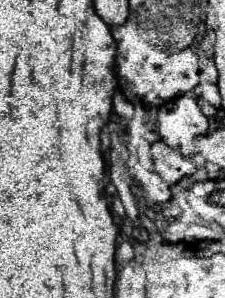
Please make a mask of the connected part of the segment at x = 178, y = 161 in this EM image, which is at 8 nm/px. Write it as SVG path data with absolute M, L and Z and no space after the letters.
M156 141L152 145L152 155L156 171L168 185L178 185L184 177L194 177L196 173L196 165L188 157L176 153L170 145L164 145L164 141Z

